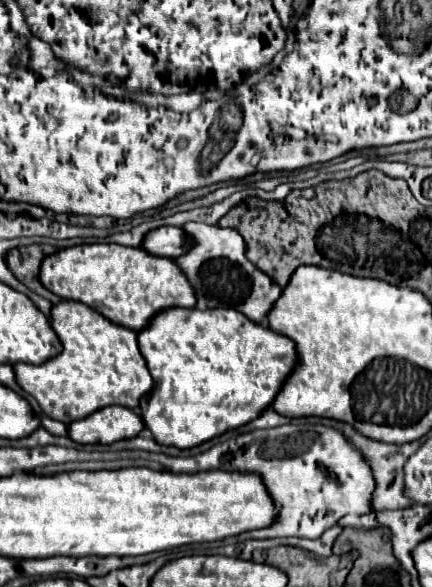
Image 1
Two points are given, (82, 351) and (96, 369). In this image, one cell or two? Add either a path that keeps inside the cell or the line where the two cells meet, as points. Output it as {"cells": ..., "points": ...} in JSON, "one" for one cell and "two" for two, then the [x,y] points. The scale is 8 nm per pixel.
{"cells":"one","points":[[89,361]]}

